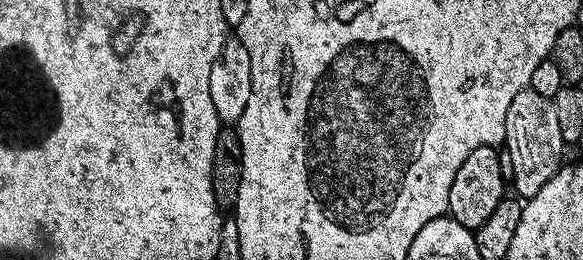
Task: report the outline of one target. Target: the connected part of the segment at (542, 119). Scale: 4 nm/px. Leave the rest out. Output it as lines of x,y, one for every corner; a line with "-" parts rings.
528,89
515,93
511,97
511,106
507,108
505,122
505,142
503,144
511,153
511,187
522,200
528,201
555,177
555,173
563,166
561,154
567,151
563,141
563,133
559,133
559,120
555,114
552,99
539,97
539,93

